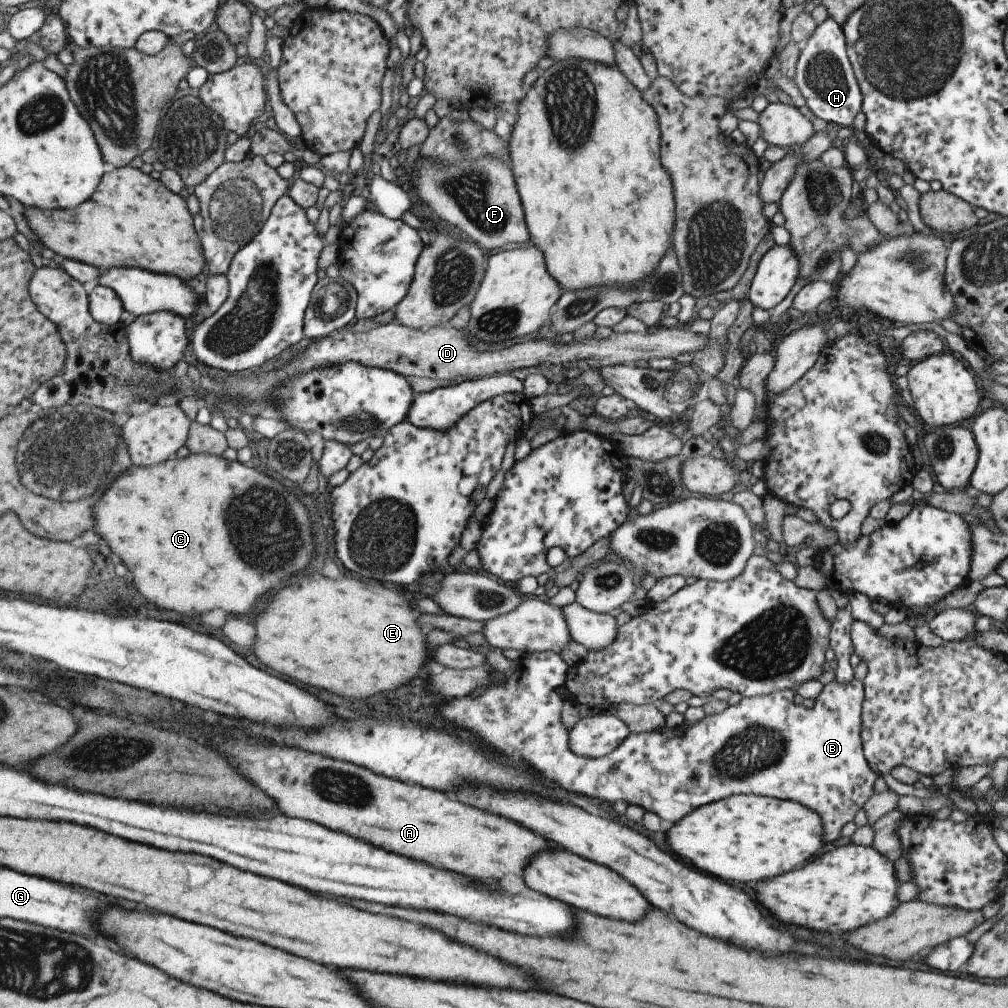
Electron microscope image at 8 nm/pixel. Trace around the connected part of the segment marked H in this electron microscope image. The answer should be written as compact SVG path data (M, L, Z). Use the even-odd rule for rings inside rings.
M831 18L816 24L809 38L800 45L794 82L805 100L805 106L815 117L830 123L831 127L851 127L853 119L860 112L862 99L845 51L841 28Z

